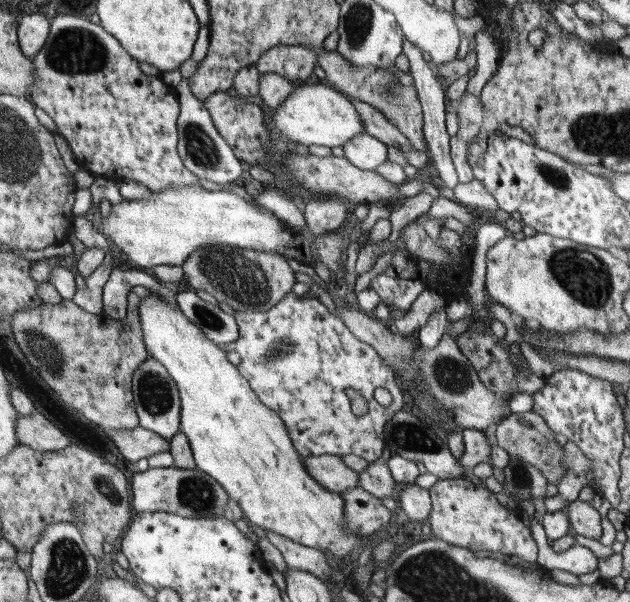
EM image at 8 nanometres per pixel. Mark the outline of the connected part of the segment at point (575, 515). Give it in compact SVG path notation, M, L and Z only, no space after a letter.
M581 500L569 502L565 512L569 516L569 522L571 522L571 528L575 534L585 536L585 538L593 538L593 540L601 538L601 534L603 534L601 518L599 518L597 510L591 508L587 502L581 502Z

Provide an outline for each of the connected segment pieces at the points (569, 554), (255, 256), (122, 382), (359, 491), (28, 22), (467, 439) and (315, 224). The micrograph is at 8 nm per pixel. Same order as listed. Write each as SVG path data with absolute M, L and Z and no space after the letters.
M529 516L529 524L531 524L531 530L529 530L531 538L537 546L537 564L539 564L539 568L545 568L549 572L551 570L563 570L563 572L569 572L569 574L575 574L575 576L589 574L589 572L597 570L599 560L585 546L575 544L569 550L555 554L551 550L551 546L547 544L547 536L545 536L543 526L533 516Z
M225 244L199 248L185 260L181 270L187 286L195 292L205 290L217 300L217 304L223 302L233 312L267 312L291 294L295 284L293 270L287 266L283 256L251 248L231 248Z
M131 292L125 320L111 320L105 314L87 314L83 308L77 308L73 300L61 300L61 304L41 304L37 310L15 312L11 318L11 332L15 344L27 362L39 372L39 376L47 382L47 386L73 410L85 416L89 422L99 426L101 430L133 430L139 428L139 416L135 414L135 398L133 398L133 374L135 370L149 358L143 346L141 320L137 318L139 298Z
M357 486L339 492L339 496L345 502L345 528L349 528L351 532L357 532L359 536L371 536L389 522L391 512L387 510L387 506L383 506L379 498L375 498L367 490Z
M27 14L19 22L19 44L27 58L37 56L49 36L51 24L43 14Z
M461 430L463 434L463 442L465 442L465 450L463 456L457 458L457 462L465 468L465 470L473 470L479 462L491 462L491 448L493 448L493 438L491 434L479 432L479 430Z
M321 198L321 200L309 200L303 208L305 228L309 228L315 236L335 232L341 222L345 220L345 200L339 198Z

